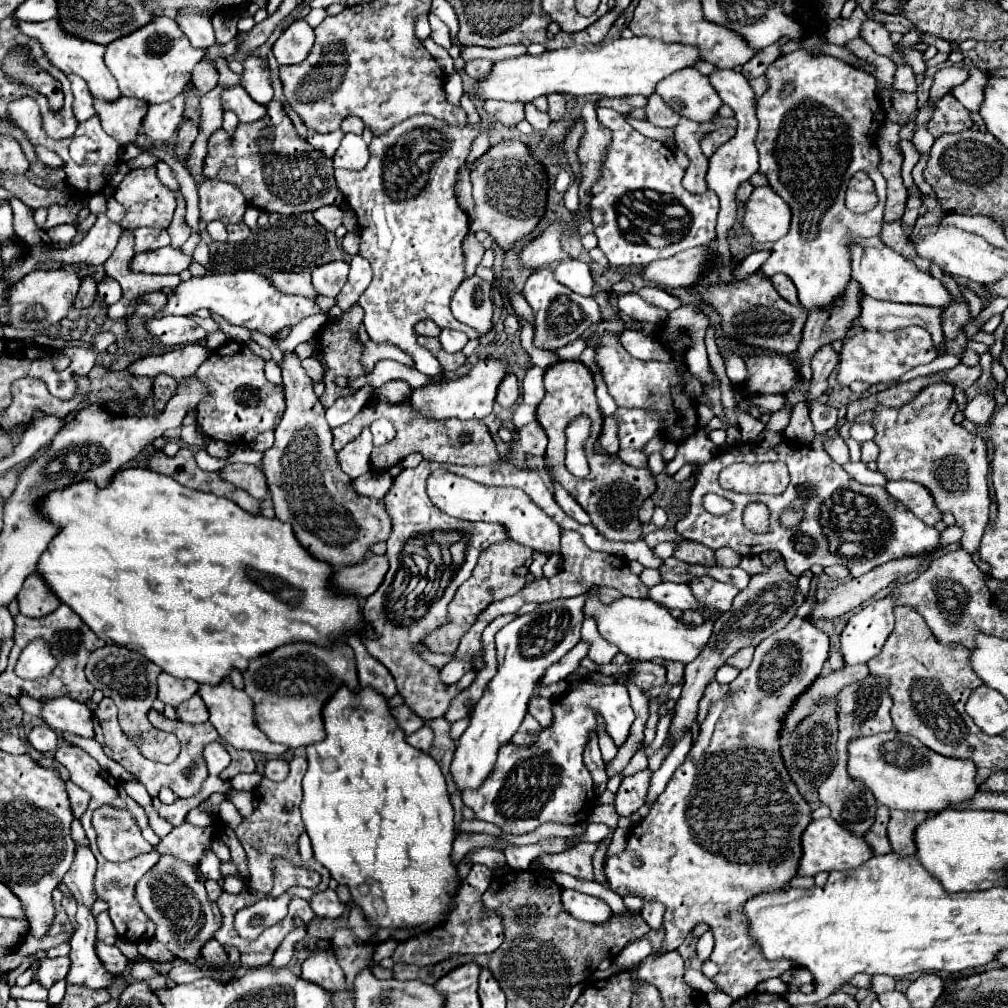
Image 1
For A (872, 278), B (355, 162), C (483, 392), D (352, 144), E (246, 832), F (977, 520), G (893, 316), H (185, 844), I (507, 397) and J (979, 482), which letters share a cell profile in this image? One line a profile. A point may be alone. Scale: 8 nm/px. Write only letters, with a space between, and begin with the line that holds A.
A
B D
C
E
F J
G
H
I

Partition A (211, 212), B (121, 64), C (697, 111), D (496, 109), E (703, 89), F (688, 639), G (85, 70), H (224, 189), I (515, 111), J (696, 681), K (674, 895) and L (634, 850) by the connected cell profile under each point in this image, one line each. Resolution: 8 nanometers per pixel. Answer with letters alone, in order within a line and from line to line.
A H
B
C E
D I
F
G
J
K L

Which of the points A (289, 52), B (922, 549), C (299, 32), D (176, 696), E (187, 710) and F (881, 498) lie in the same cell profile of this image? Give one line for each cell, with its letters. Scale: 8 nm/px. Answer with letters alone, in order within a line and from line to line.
A C
B F
D
E

